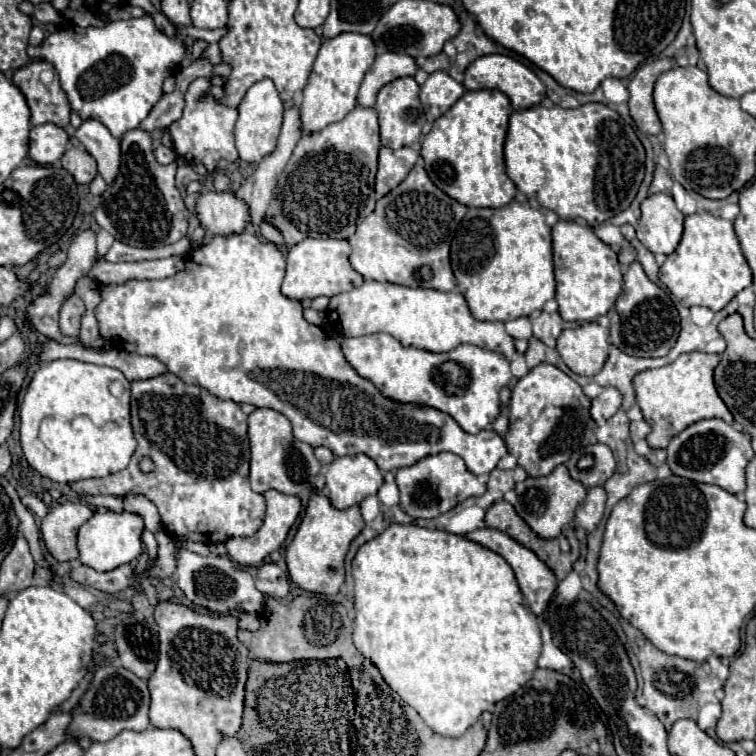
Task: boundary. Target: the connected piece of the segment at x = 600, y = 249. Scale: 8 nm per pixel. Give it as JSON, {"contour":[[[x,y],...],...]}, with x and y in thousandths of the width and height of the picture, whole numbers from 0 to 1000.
{"contour":[[[726,278],[722,295],[729,304],[731,302],[731,345],[737,372],[734,396],[739,401],[739,417],[747,425],[784,425],[792,417],[803,417],[824,382],[824,364],[816,337],[779,300],[769,300],[779,299],[772,290],[741,290]]]}

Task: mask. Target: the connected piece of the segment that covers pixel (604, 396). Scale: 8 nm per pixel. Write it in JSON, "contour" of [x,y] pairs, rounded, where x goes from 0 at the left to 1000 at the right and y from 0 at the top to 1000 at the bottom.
{"contour":[[[800,512],[795,522],[782,530],[782,552],[787,554],[787,560],[798,562],[806,552],[811,552],[821,538],[821,530],[824,522],[813,512]]]}

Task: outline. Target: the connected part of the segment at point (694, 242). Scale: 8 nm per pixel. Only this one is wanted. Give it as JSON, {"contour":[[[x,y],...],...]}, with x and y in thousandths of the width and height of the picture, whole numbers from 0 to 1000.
{"contour":[[[919,282],[906,287],[901,321],[874,351],[872,372],[906,406],[930,403],[940,411],[954,411],[980,382],[993,377],[996,364],[980,335],[970,295],[940,282]]]}

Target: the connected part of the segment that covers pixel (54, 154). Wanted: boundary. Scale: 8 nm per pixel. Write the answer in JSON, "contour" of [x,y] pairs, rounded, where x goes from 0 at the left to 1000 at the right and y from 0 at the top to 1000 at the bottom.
{"contour":[[[60,163],[41,168],[41,184],[38,184],[38,208],[52,218],[67,218],[81,210],[91,189],[91,179],[86,171]]]}

